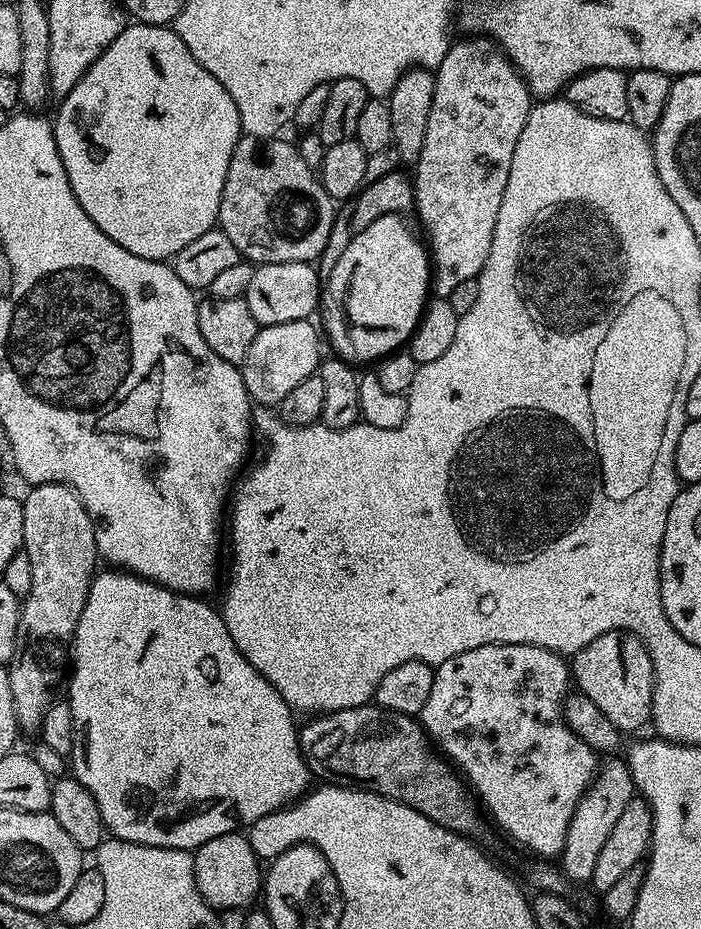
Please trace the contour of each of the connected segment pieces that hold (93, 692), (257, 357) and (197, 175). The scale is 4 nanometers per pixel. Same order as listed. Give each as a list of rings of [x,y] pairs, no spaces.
[[[97,571],[92,578],[86,606],[76,627],[74,663],[70,668],[66,696],[66,703],[74,714],[76,731],[76,746],[70,757],[70,768],[75,779],[80,780],[82,786],[90,790],[94,802],[98,802],[105,829],[115,839],[131,844],[195,850],[210,842],[210,838],[247,830],[254,822],[258,822],[258,818],[276,812],[305,795],[310,788],[310,773],[308,764],[300,753],[298,724],[292,721],[293,709],[288,707],[282,696],[274,690],[274,686],[270,686],[270,682],[266,682],[266,678],[262,678],[262,674],[258,674],[258,670],[250,666],[250,662],[238,650],[238,646],[234,646],[234,638],[230,638],[230,630],[226,630],[223,615],[217,609],[215,612],[204,601],[207,599],[199,595],[163,588],[161,584],[156,584],[153,580],[144,580],[131,572],[108,571],[112,572]]]
[[[307,319],[265,324],[257,331],[254,346],[250,346],[250,354],[242,365],[244,385],[249,397],[257,405],[279,406],[282,398],[286,398],[286,394],[290,394],[290,390],[294,390],[298,382],[317,375],[322,359],[322,336],[317,325],[315,328],[312,323],[311,319]]]
[[[129,23],[120,31],[118,38],[104,48],[103,54],[86,70],[86,74],[69,90],[68,95],[59,101],[60,109],[54,119],[54,131],[58,154],[62,158],[62,166],[66,170],[66,178],[86,214],[105,232],[118,246],[130,250],[130,254],[138,254],[138,258],[147,260],[171,261],[194,238],[202,238],[210,229],[217,227],[220,219],[220,203],[222,202],[222,186],[226,182],[226,170],[230,170],[230,158],[234,154],[234,146],[240,141],[242,129],[238,118],[238,106],[234,106],[234,98],[226,94],[226,86],[206,70],[186,50],[186,42],[178,38],[171,27],[159,24]]]

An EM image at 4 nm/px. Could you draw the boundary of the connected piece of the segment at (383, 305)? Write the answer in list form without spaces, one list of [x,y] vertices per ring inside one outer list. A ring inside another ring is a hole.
[[[400,214],[383,216],[378,218],[378,222],[370,222],[366,230],[355,233],[350,246],[346,246],[342,258],[338,258],[334,270],[323,281],[322,332],[327,343],[328,340],[332,343],[332,348],[336,351],[333,353],[341,360],[355,362],[357,365],[364,364],[367,360],[379,362],[385,356],[403,349],[420,325],[420,317],[424,315],[430,299],[430,252],[422,243],[421,237],[416,237],[408,229],[404,220],[407,219]]]

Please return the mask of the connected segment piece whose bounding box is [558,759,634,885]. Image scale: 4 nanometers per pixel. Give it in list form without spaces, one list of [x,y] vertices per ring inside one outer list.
[[[623,759],[612,760],[608,765],[599,769],[598,775],[584,791],[584,796],[576,803],[574,818],[568,827],[564,850],[558,857],[559,867],[563,877],[573,880],[576,884],[587,885],[594,874],[594,866],[598,863],[598,850],[610,838],[610,830],[614,830],[614,822],[618,822],[622,810],[634,798],[632,771]]]

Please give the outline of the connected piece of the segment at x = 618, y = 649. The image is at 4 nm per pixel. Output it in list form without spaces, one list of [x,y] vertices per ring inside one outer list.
[[[607,632],[575,653],[574,682],[585,696],[621,733],[636,732],[652,718],[652,695],[656,689],[656,665],[648,645],[633,632]]]

